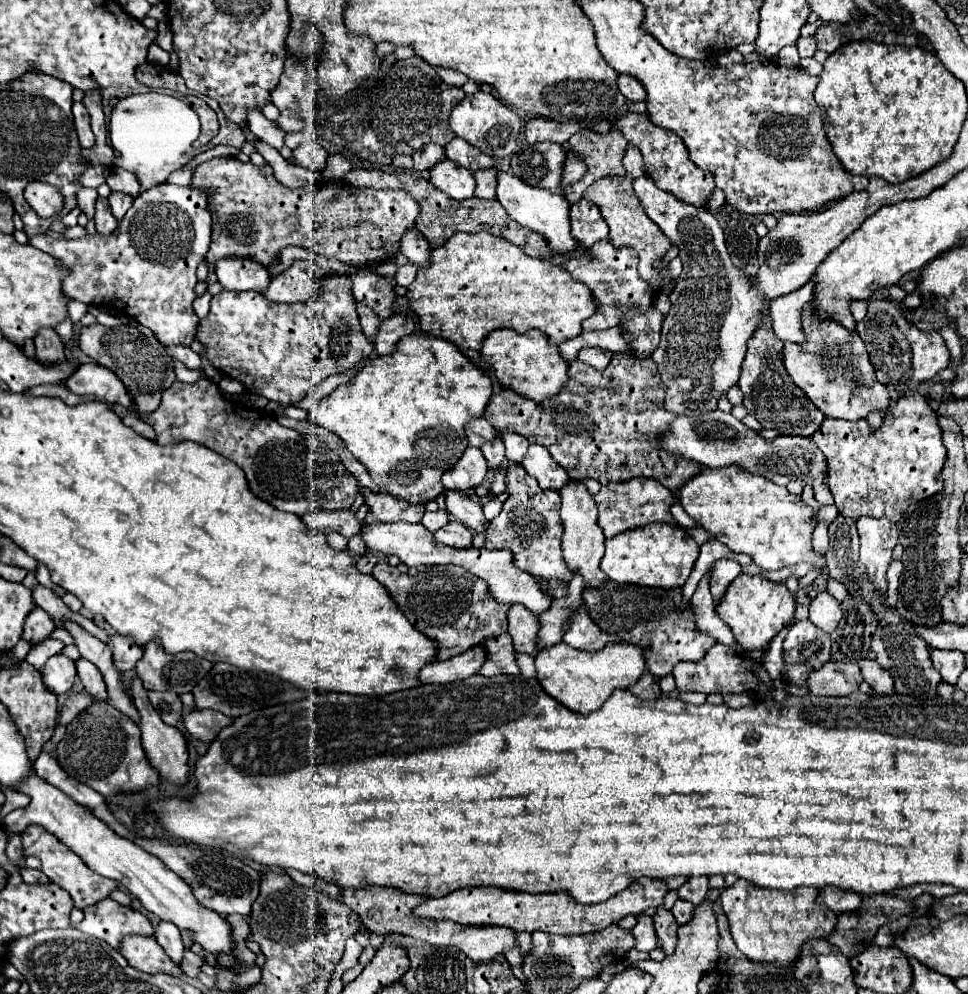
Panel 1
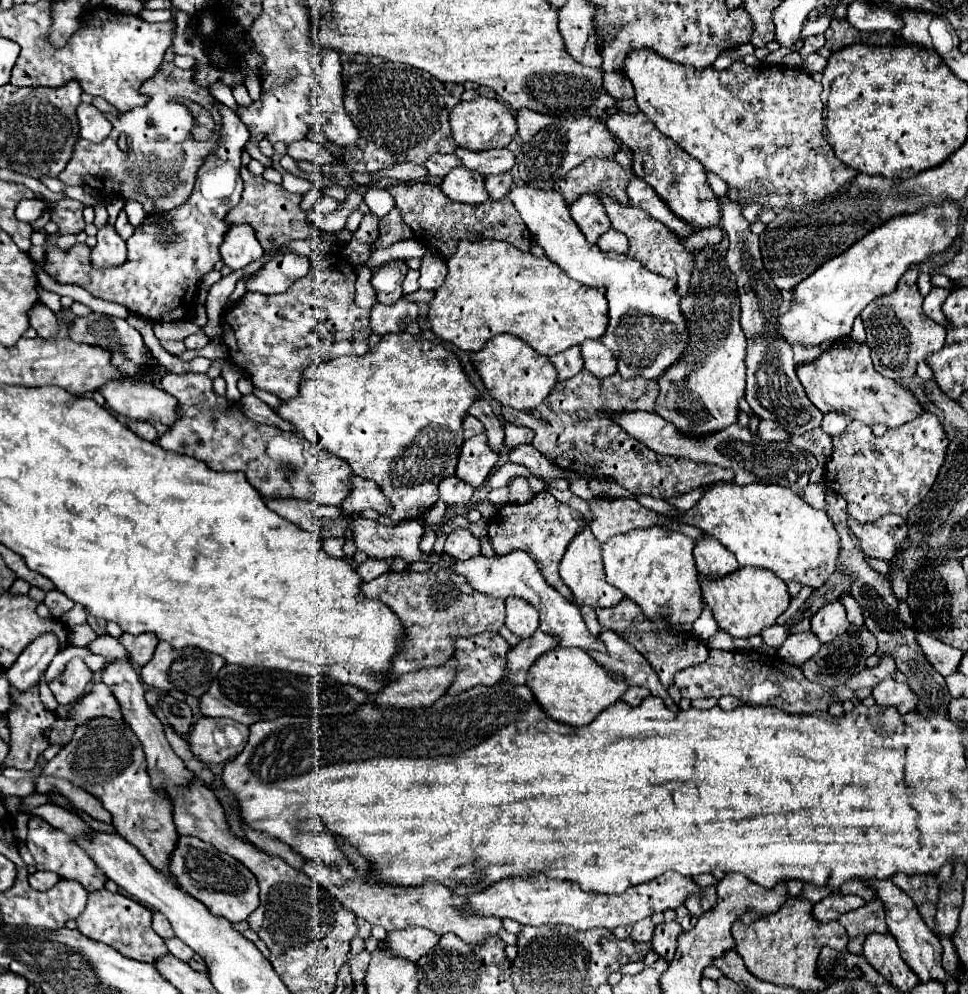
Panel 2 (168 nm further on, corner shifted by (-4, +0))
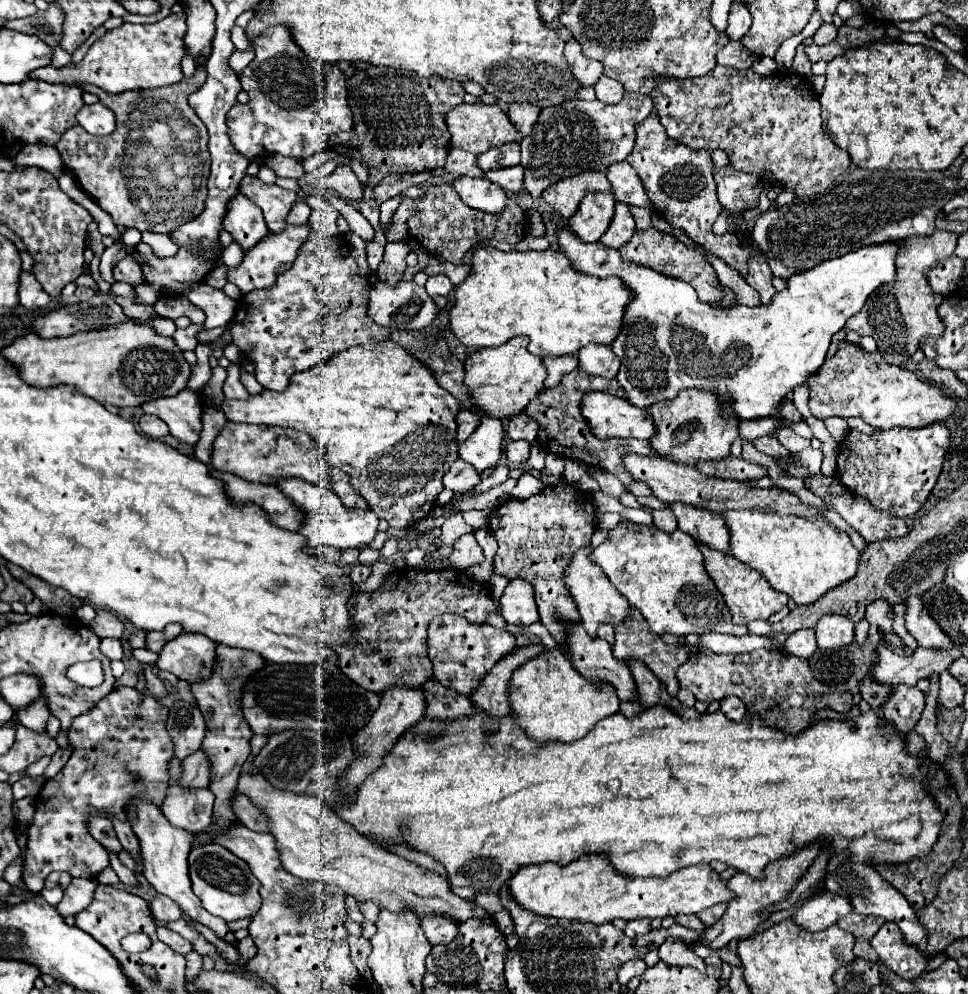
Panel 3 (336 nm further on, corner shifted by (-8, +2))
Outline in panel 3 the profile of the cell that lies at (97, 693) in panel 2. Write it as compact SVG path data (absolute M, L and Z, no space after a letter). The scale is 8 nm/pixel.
M116 688L90 712L74 720L68 734L74 752L66 766L54 778L46 780L40 794L36 796L36 812L28 828L28 850L22 874L22 880L30 892L38 894L44 888L44 878L54 870L68 872L74 878L96 878L110 864L108 850L88 832L90 816L112 816L118 820L126 820L126 804L134 798L150 800L152 804L162 806L166 788L170 784L168 768L174 756L172 740L166 732L166 714L168 708L158 698L136 688Z

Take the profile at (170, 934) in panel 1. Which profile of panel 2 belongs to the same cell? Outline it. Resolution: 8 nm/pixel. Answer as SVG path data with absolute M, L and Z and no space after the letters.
M154 912L152 928L154 928L154 932L156 932L160 938L174 938L174 936L176 936L174 930L172 930L172 926L170 926L170 922L166 920L166 916L160 914L160 912Z

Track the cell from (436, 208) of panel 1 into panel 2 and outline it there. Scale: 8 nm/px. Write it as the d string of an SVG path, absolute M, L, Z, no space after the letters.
M408 182L408 184L394 184L386 188L392 198L396 200L396 206L402 210L404 222L414 230L414 236L430 250L436 250L442 258L450 258L456 250L456 244L460 240L476 242L480 238L494 238L494 240L506 240L512 246L520 250L530 250L530 236L526 230L526 224L522 222L520 214L512 206L508 198L502 198L498 202L484 202L484 204L462 204L446 198L440 190L440 186L430 182Z

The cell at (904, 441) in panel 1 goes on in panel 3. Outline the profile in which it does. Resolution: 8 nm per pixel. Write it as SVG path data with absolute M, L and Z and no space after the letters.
M942 422L918 430L892 428L874 434L850 430L838 450L838 480L868 498L876 510L888 510L900 518L914 516L938 480L948 446L950 432Z

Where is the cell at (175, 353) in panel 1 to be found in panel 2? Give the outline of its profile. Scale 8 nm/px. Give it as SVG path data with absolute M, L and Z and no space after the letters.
M200 332L200 334L188 336L188 338L184 340L184 344L186 344L188 350L200 350L200 348L204 348L204 346L208 344L208 336L206 336L204 332Z

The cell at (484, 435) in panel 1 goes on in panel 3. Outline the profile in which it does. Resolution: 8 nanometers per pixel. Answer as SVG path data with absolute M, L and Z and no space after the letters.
M460 408L460 414L456 416L456 424L458 424L458 442L466 440L478 426L478 414L466 410L466 408Z

